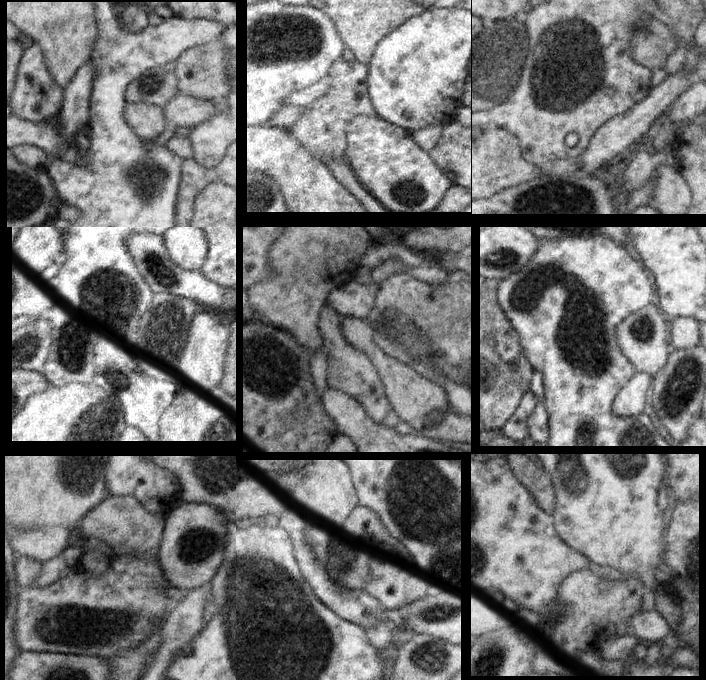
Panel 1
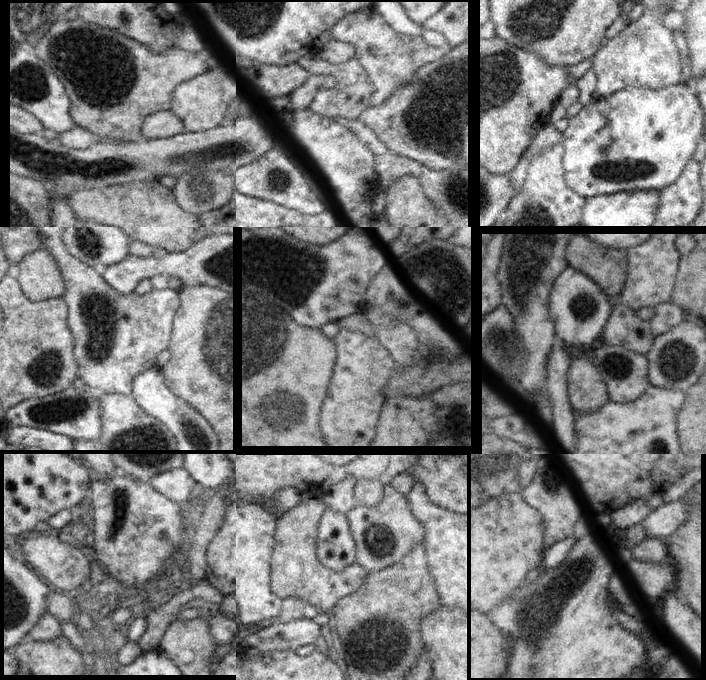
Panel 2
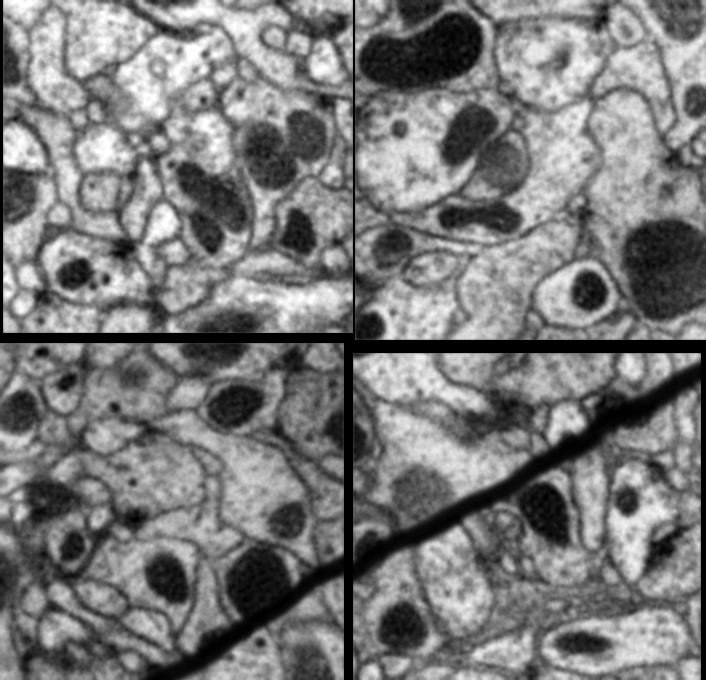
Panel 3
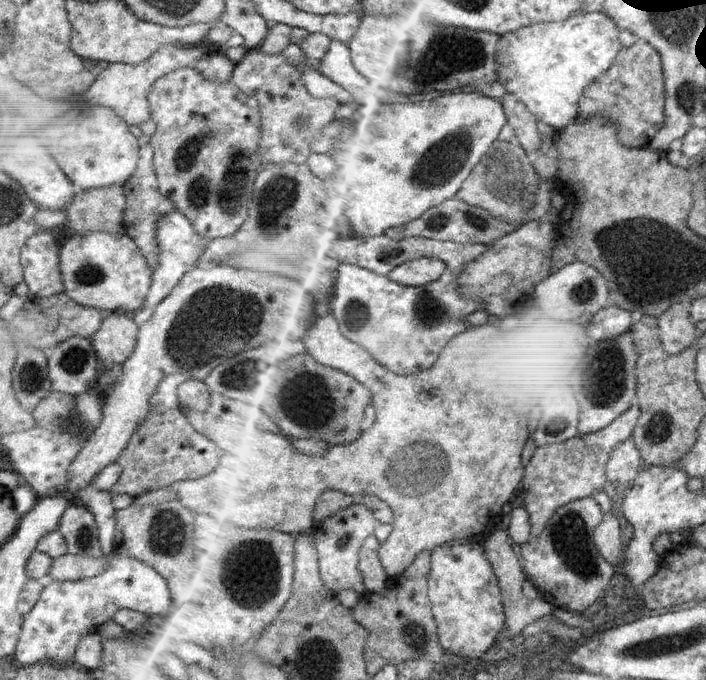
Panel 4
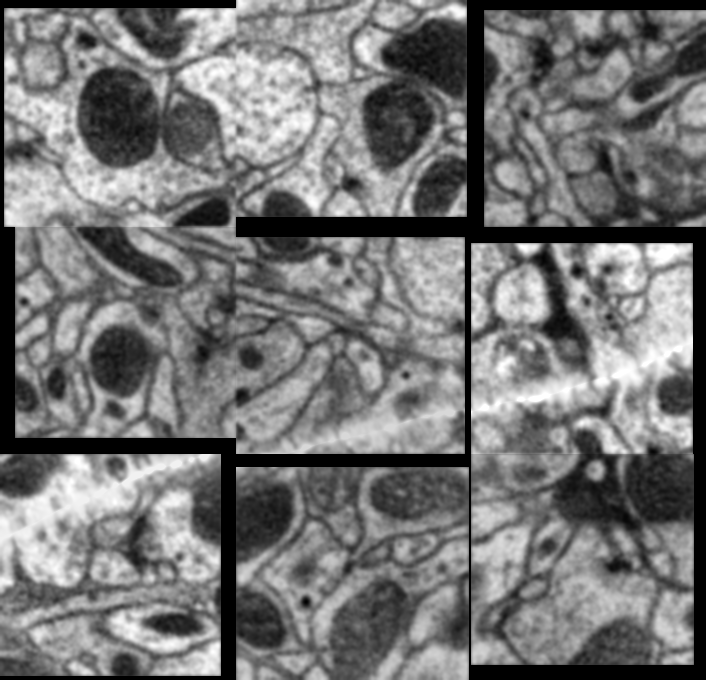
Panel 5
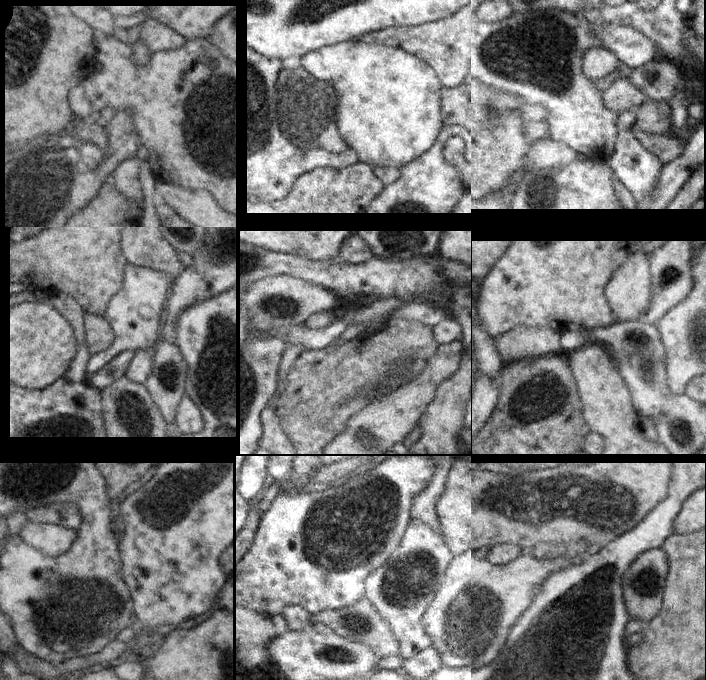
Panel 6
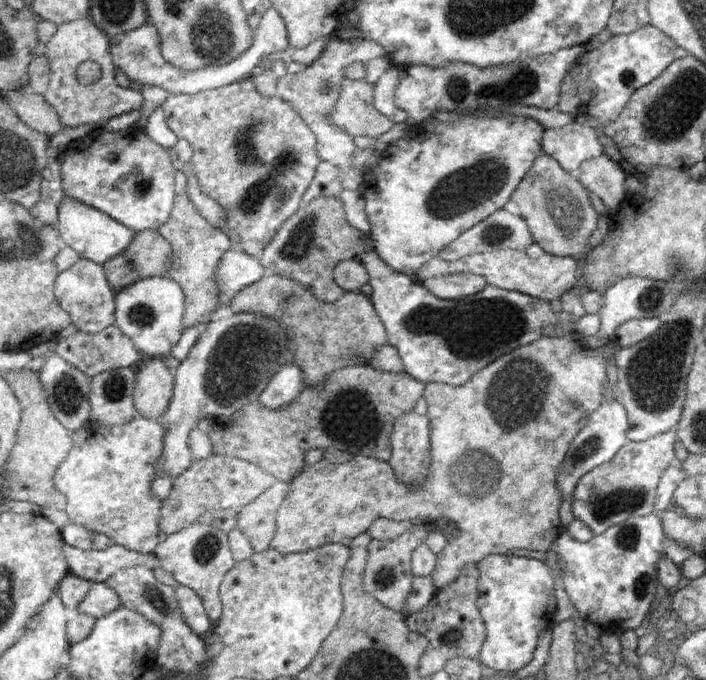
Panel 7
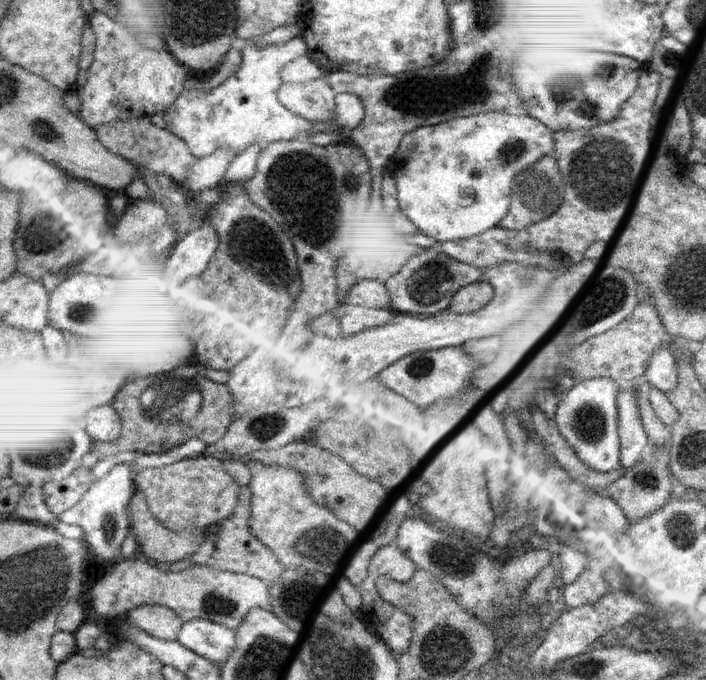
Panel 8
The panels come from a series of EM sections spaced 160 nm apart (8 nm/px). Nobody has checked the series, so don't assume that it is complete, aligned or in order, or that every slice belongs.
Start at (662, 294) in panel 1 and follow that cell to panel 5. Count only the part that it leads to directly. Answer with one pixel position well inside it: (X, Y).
(32, 295)

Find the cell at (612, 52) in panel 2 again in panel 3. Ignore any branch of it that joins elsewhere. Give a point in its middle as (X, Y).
(54, 89)

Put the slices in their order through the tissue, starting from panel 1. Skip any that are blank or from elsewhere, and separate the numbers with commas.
1, 6, 5, 8, 3, 4, 7, 2

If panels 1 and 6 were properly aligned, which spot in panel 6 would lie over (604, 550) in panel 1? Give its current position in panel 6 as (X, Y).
(195, 594)

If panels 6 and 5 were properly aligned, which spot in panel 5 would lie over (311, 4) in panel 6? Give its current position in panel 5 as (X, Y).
(206, 14)

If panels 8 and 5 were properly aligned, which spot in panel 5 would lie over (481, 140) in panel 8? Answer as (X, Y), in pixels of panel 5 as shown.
(234, 89)

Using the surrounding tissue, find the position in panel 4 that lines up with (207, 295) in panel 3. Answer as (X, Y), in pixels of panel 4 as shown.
(204, 286)

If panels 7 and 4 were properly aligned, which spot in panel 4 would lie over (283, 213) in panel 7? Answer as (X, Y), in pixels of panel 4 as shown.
(244, 182)

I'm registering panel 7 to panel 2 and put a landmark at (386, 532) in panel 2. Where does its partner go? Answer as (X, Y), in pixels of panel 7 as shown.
(372, 581)

